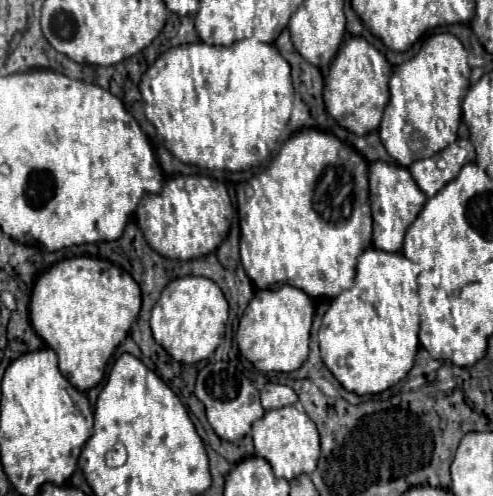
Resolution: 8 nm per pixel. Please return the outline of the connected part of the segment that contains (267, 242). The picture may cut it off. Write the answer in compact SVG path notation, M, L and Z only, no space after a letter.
M314 128L298 130L298 132L284 142L280 154L270 162L270 166L264 172L260 172L260 174L237 186L237 201L240 225L240 262L242 262L248 278L254 282L254 286L258 290L268 290L268 288L278 288L282 284L290 284L294 288L304 290L310 298L318 298L318 296L334 298L342 290L354 286L356 260L358 260L358 256L364 250L368 250L372 246L372 216L370 216L370 204L368 204L368 162L364 162L364 158L356 150L346 152L346 156L342 158L342 142L336 136L320 132L320 130L314 130Z

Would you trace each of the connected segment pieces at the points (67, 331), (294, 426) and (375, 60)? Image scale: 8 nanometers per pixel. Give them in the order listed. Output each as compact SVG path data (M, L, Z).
M90 256L66 258L48 268L34 286L30 322L36 334L56 352L60 372L80 392L96 386L116 346L126 340L140 312L140 288L120 266Z
M298 406L268 410L262 416L262 420L256 420L252 424L252 438L254 438L256 456L268 460L276 478L292 480L300 474L312 474L316 470L316 464L320 458L318 430L314 422L308 418L308 414Z
M350 36L338 56L334 58L334 64L330 64L326 84L324 84L324 102L328 114L346 130L364 136L368 132L374 132L380 126L384 108L390 100L388 82L390 82L392 66L388 64L386 56L382 56L372 44L368 44L362 36Z

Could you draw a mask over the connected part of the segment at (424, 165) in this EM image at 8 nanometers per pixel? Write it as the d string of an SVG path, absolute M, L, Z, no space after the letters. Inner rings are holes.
M458 140L430 158L416 160L408 170L410 170L412 178L416 180L418 188L426 196L432 198L450 180L454 180L458 176L460 168L466 162L474 162L474 158L476 158L476 152L474 152L472 142L470 140Z

